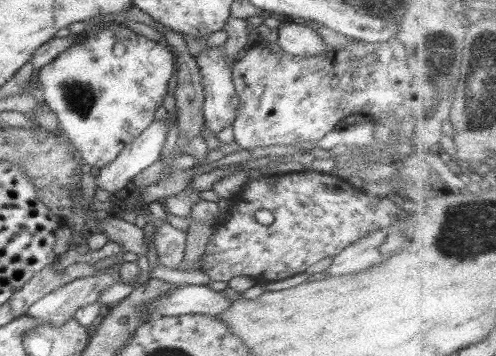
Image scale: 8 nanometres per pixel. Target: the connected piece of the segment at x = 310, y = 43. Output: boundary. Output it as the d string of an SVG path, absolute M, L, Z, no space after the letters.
M297 23L280 25L277 30L276 43L285 53L298 57L310 57L329 48L320 35L312 28Z

